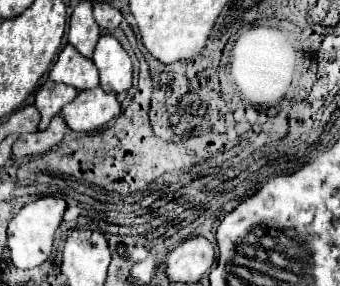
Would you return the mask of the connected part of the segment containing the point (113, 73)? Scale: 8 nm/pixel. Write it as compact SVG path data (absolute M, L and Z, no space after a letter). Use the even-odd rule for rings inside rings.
M103 34L95 46L93 58L99 68L101 88L105 92L127 92L133 80L131 56L125 52L121 42L113 34Z

